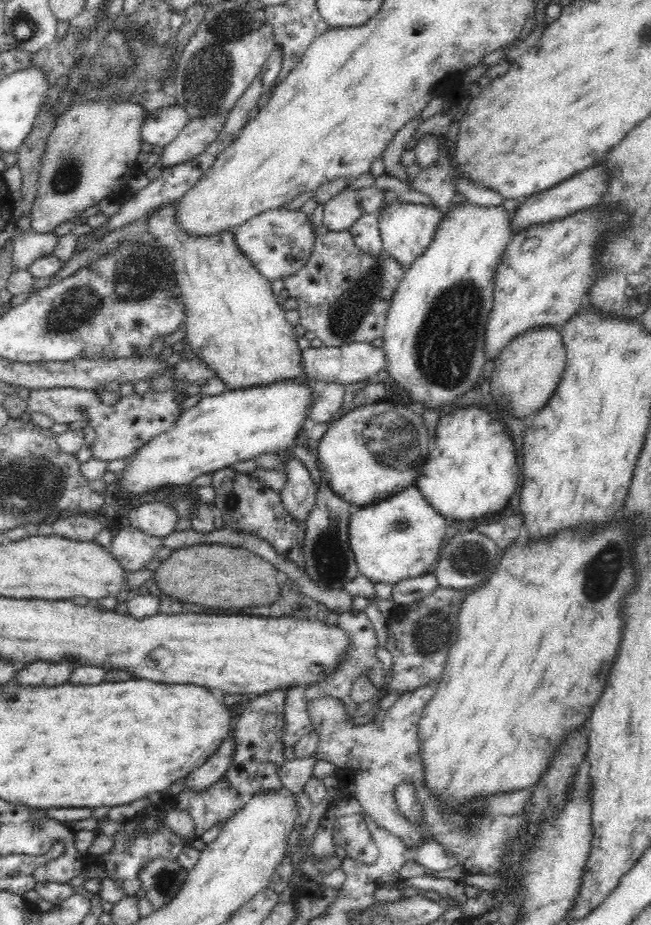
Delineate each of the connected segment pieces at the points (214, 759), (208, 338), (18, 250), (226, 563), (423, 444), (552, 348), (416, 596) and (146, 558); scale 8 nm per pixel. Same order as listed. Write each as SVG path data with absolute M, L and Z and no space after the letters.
M232 724L230 734L224 737L220 746L202 764L187 774L186 787L194 789L194 792L202 792L224 777L234 756L233 728L234 724Z
M169 202L165 205L156 207L153 209L153 213L147 216L147 229L150 234L154 236L155 240L159 245L165 246L168 249L169 254L173 260L173 272L177 278L177 287L179 288L180 298L186 307L186 322L184 326L186 327L186 341L190 343L197 357L202 358L206 364L209 364L210 369L216 372L216 375L221 379L228 389L246 388L246 386L262 386L262 384L272 384L272 382L280 380L307 380L306 375L302 373L302 364L300 364L300 348L298 343L296 343L296 334L292 332L292 324L288 323L286 319L285 310L278 303L278 295L272 290L272 281L267 279L254 267L254 263L246 257L236 239L234 239L234 230L221 230L217 233L212 233L209 235L200 235L190 233L190 231L182 227L182 223L178 221L178 203Z
M14 222L14 235L11 237L10 266L12 271L26 268L34 260L52 253L58 238L52 233L40 234L32 229L23 230Z
M196 544L179 548L163 560L152 578L167 596L205 607L254 608L280 598L278 570L246 548L223 544Z
M385 400L375 404L358 401L338 422L330 423L317 448L316 461L318 469L328 479L334 493L354 507L362 507L385 500L408 485L416 485L418 474L430 452L428 450L430 426L425 423L419 408Z
M538 325L522 331L517 337L511 338L500 349L495 358L495 367L492 371L492 392L494 398L504 402L506 410L512 412L509 416L522 416L529 421L532 412L538 412L546 400L550 400L552 388L558 386L566 366L566 347L560 331L554 326Z
M424 573L412 578L403 578L391 584L389 601L394 607L397 605L418 602L434 592L437 580L434 574Z
M131 526L122 528L113 536L110 551L129 572L140 570L156 558L164 547L163 538L150 536Z

